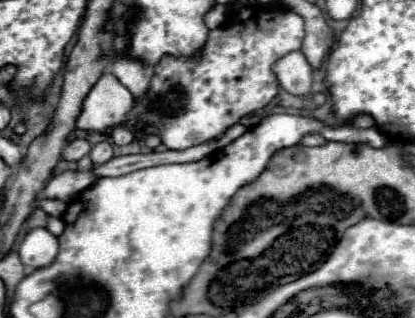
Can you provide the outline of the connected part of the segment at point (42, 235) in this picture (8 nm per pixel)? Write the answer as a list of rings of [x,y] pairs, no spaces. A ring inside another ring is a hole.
[[[44,227],[30,229],[20,245],[20,259],[26,267],[40,269],[50,265],[58,255],[58,237]]]

